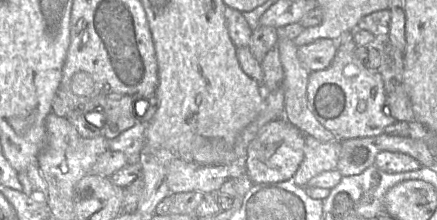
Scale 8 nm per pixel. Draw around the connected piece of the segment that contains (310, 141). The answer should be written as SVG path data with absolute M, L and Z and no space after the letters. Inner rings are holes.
M311 136L305 137L304 159L300 164L293 181L300 187L317 175L335 170L340 154L340 140L321 142Z

